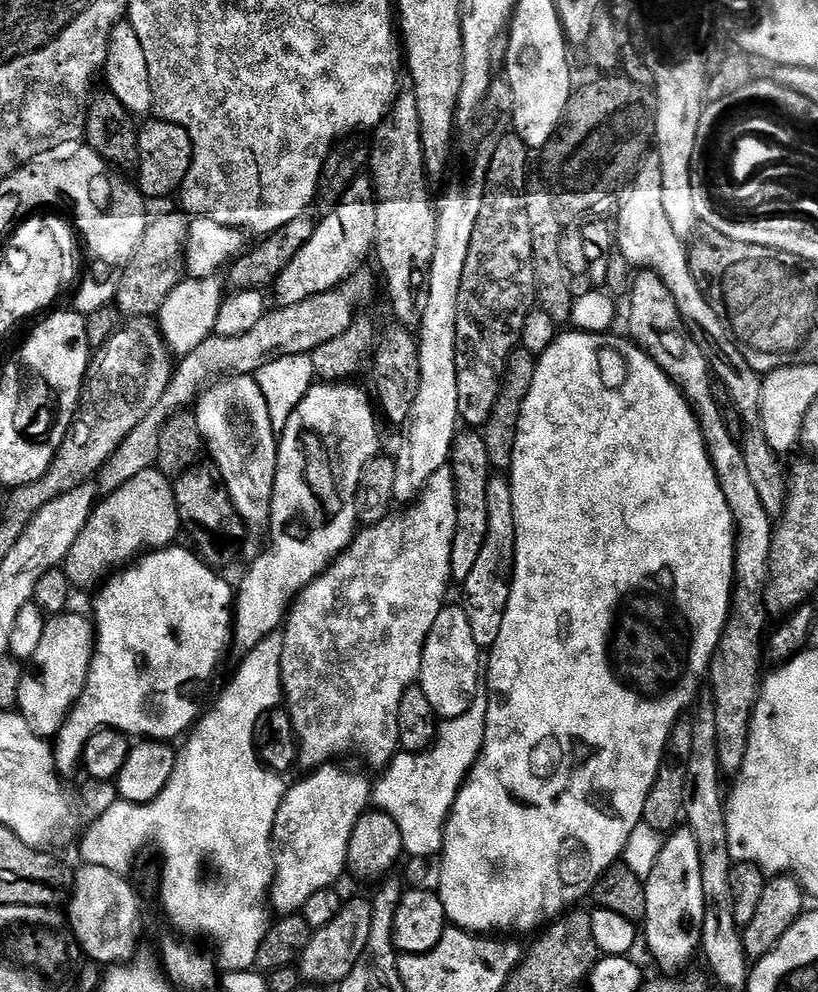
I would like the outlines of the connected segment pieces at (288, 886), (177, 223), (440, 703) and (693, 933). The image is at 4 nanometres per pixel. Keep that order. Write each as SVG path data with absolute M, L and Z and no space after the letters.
M335 763L313 769L306 780L292 785L285 791L275 818L272 832L272 847L275 875L280 880L280 896L284 899L284 910L296 912L303 909L309 898L318 890L333 887L335 881L345 875L348 861L350 834L360 816L364 815L372 802L372 784L362 777L338 768Z
M183 210L175 211L156 218L154 216L149 221L144 234L138 240L138 246L134 248L133 256L123 265L117 279L117 294L113 305L127 318L157 315L164 300L184 278L183 254L188 240L187 232L194 218L191 213Z
M445 607L438 614L434 626L424 643L424 653L420 663L420 675L418 677L418 688L422 693L423 699L430 702L433 713L441 721L458 718L466 714L472 708L472 701L478 695L478 687L482 684L482 649L476 644L474 636L471 633L468 614L464 612L463 607L451 608Z
M682 826L673 831L662 845L662 850L643 881L644 915L640 926L644 932L644 940L651 958L662 968L663 975L674 976L695 954L697 955L702 938L702 923L707 911L707 902L703 894L701 856L699 846L689 827Z

